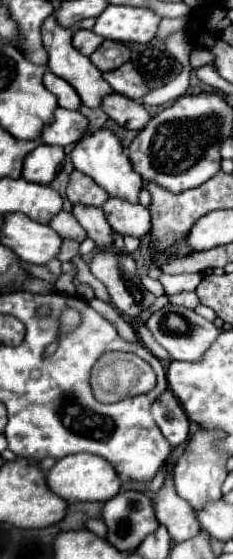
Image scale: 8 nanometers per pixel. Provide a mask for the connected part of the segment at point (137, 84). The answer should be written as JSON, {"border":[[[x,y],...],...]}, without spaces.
{"border":[[[126,62],[124,66],[112,72],[104,72],[104,80],[112,86],[114,92],[120,92],[132,100],[140,100],[150,92],[150,86],[144,82],[144,78],[132,66],[132,62]]]}

